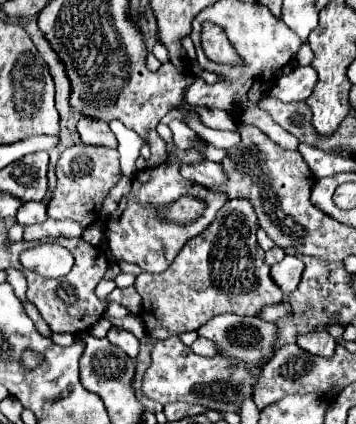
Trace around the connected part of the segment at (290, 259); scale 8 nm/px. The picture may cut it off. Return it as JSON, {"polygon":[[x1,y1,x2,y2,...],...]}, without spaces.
{"polygon":[[286,256,280,264,274,264,270,268,270,276,274,278,276,286,282,290,282,292,292,292,298,282,300,282,300,276,302,276,302,260,296,258,296,256]]}

